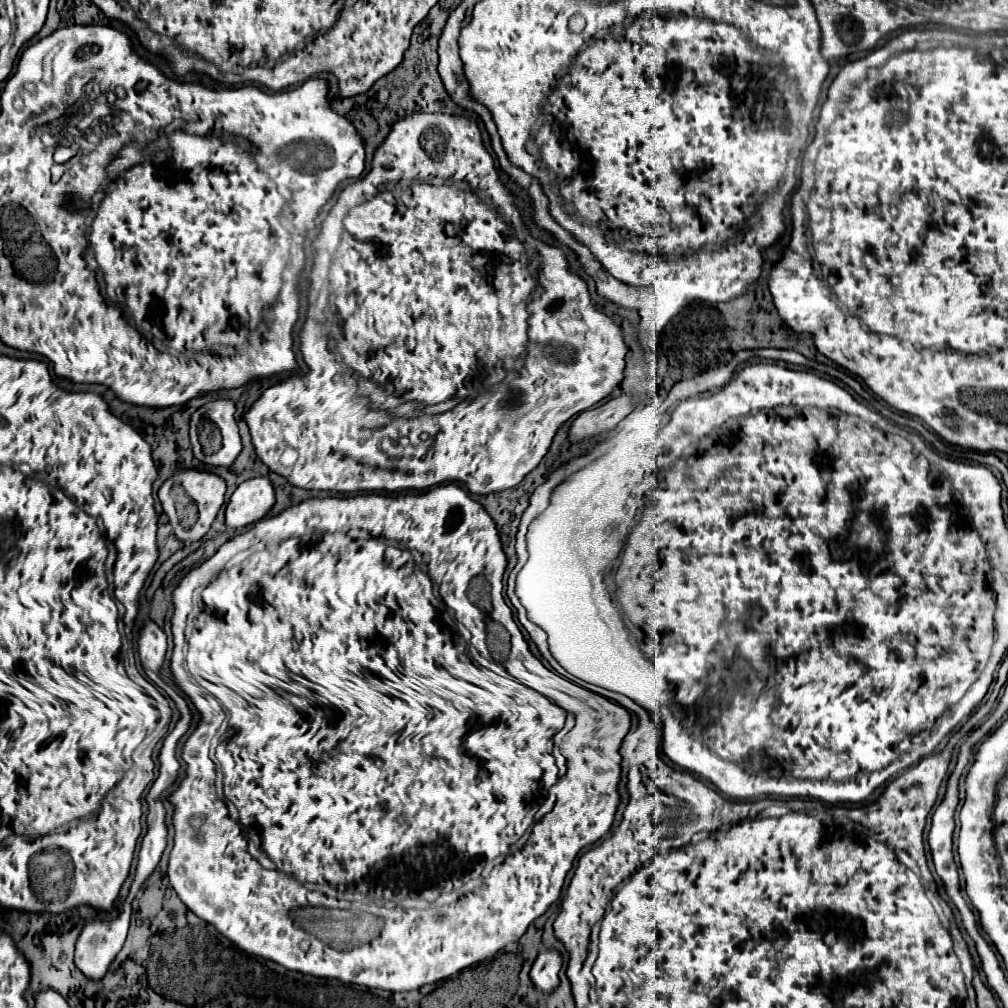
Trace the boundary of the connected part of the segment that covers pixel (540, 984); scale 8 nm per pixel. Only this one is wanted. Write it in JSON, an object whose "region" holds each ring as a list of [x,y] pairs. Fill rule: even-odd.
{"region":[[[542,948],[532,966],[530,978],[534,986],[540,988],[542,992],[552,992],[558,986],[560,968],[562,968],[562,954],[554,948]]]}

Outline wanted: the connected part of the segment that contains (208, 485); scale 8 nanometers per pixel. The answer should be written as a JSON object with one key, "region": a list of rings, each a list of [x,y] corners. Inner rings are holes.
{"region":[[[178,468],[174,476],[164,480],[164,484],[158,490],[158,498],[162,502],[164,512],[170,516],[174,534],[184,542],[200,540],[210,530],[220,506],[224,504],[224,494],[226,494],[226,480],[204,468]],[[182,520],[194,520],[194,524],[184,526]]]}

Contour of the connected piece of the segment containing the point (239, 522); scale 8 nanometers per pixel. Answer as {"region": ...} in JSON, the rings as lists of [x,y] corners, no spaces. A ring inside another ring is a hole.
{"region":[[[252,478],[242,482],[226,506],[226,524],[244,528],[262,520],[274,504],[274,488],[268,478]]]}

